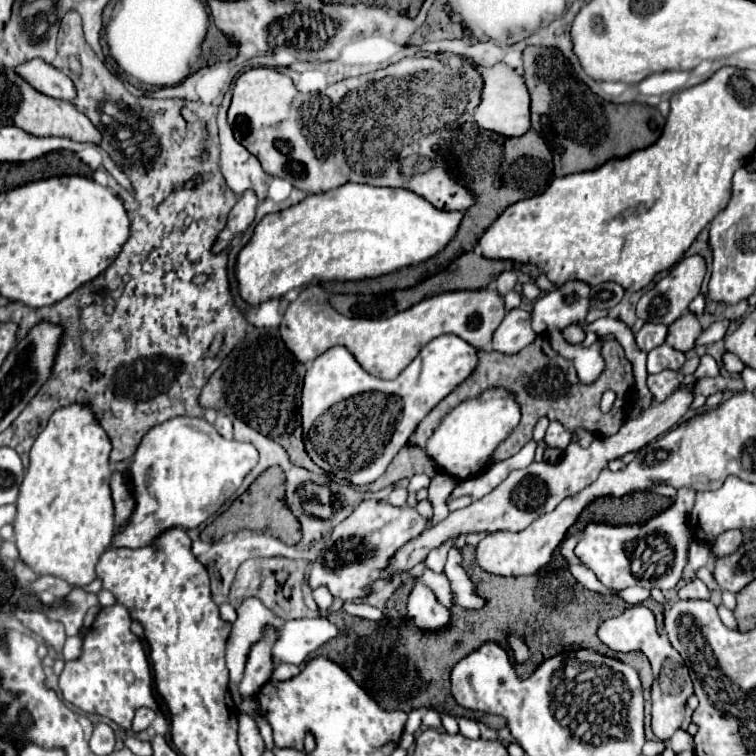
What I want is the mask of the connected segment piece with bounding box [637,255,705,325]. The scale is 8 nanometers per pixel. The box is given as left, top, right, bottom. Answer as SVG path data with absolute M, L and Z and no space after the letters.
M691 255L691 257L683 257L667 277L659 279L657 285L653 289L649 289L637 303L637 317L647 321L647 323L663 323L663 325L671 325L675 319L679 319L683 315L683 311L687 311L689 303L697 297L701 283L705 277L705 259L701 255Z

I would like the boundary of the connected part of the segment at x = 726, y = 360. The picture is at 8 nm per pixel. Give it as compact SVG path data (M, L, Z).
M723 353L723 369L727 373L741 373L743 371L743 363L739 361L739 357L735 357L735 353Z

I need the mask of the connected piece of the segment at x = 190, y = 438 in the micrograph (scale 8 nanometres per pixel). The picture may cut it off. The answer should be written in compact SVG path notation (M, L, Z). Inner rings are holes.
M175 417L171 421L165 421L157 425L155 429L149 429L139 443L139 449L135 449L133 457L127 461L125 473L133 485L133 497L135 497L135 509L131 513L129 523L115 535L113 547L129 547L139 549L153 545L157 537L161 537L165 531L181 527L181 529L195 529L203 521L207 521L211 515L215 515L223 503L239 489L245 475L257 465L257 449L251 443L225 439L221 437L211 423L199 417Z

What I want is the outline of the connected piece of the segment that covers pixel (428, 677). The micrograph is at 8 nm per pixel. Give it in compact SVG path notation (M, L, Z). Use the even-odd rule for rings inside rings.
M465 545L461 549L463 553L463 569L469 575L469 579L475 583L475 589L479 597L485 599L485 607L481 609L463 609L455 599L449 609L451 621L441 631L431 631L431 647L427 641L427 657L423 655L423 641L421 637L427 637L423 631L411 631L405 627L413 627L407 619L405 601L411 591L411 585L415 583L415 577L407 577L407 581L393 593L393 599L387 601L385 617L381 621L367 621L361 617L351 617L345 611L333 611L327 615L331 621L341 629L341 635L327 641L327 645L319 647L317 655L325 655L337 665L341 665L383 709L401 709L409 713L409 709L419 707L431 707L441 713L449 715L463 715L475 721L485 723L487 727L499 729L507 725L501 717L491 717L479 711L471 711L465 707L459 707L457 701L451 695L449 689L449 675L455 663L459 663L463 657L467 657L471 651L481 647L487 641L495 641L505 645L505 631L515 629L531 647L533 657L529 663L521 667L519 679L529 677L543 661L575 649L591 649L607 657L615 657L627 665L631 665L643 683L643 689L649 689L653 683L651 665L645 655L635 653L613 653L607 645L603 645L597 637L597 627L627 609L627 603L619 597L603 597L599 593L593 593L585 589L569 571L547 571L537 573L531 577L495 577L493 573L487 573L485 569L479 569L475 561L475 547ZM413 643L413 657L411 657L411 669L409 669L409 647Z

